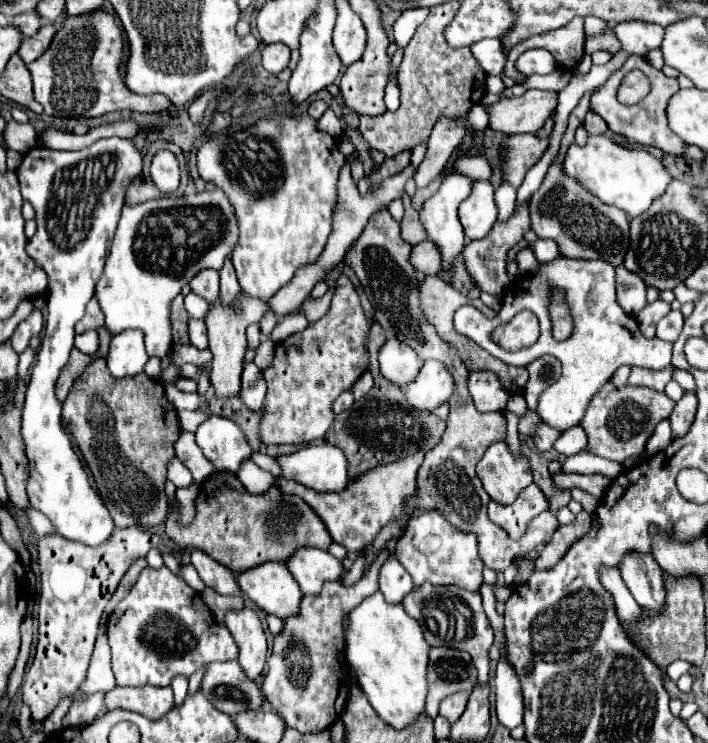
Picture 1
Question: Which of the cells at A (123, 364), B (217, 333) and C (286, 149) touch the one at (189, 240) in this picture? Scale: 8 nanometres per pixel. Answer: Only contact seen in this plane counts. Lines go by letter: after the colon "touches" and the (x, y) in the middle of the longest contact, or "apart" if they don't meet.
A: touches (143, 337)
B: apart
C: touches (234, 213)

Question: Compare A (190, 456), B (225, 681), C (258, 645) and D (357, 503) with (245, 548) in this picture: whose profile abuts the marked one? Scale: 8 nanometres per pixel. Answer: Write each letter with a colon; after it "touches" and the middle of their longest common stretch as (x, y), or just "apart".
A: touches (208, 476)
B: apart
C: apart
D: touches (289, 494)

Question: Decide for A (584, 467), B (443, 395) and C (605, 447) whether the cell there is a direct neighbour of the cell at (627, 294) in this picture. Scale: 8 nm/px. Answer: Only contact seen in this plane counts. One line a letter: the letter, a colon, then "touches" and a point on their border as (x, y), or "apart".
A: apart
B: apart
C: apart

